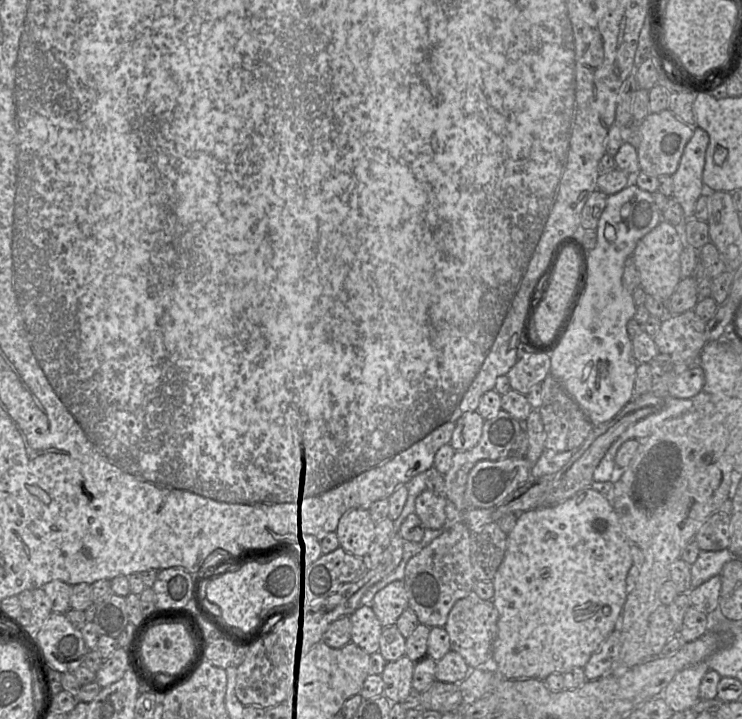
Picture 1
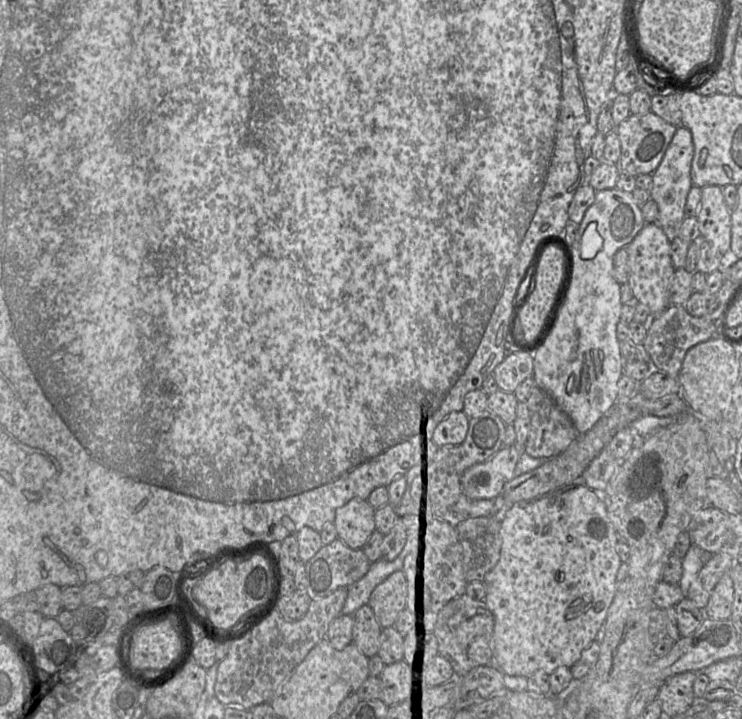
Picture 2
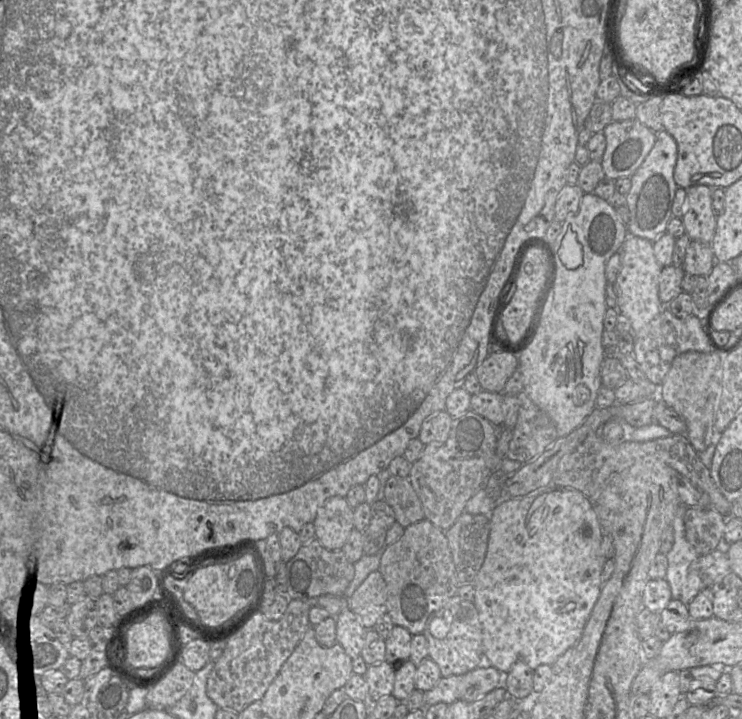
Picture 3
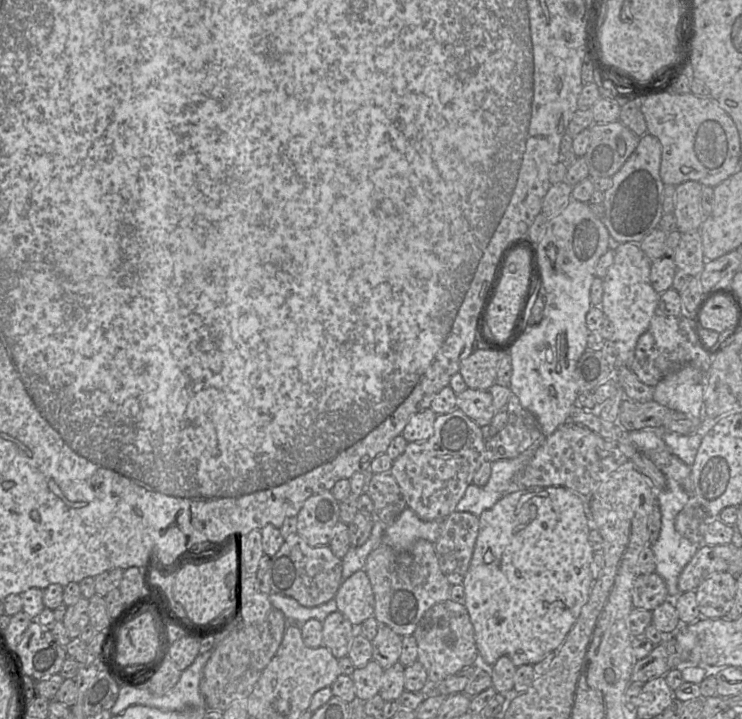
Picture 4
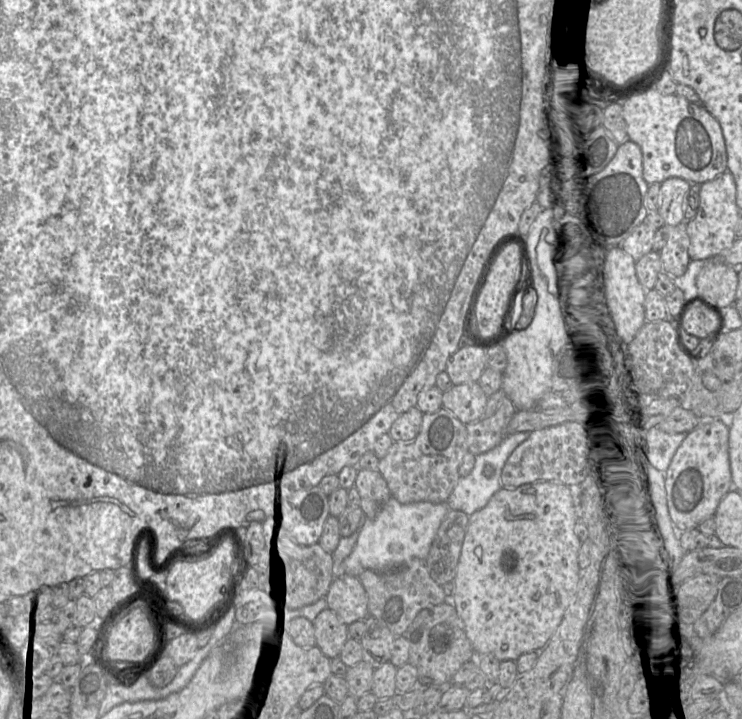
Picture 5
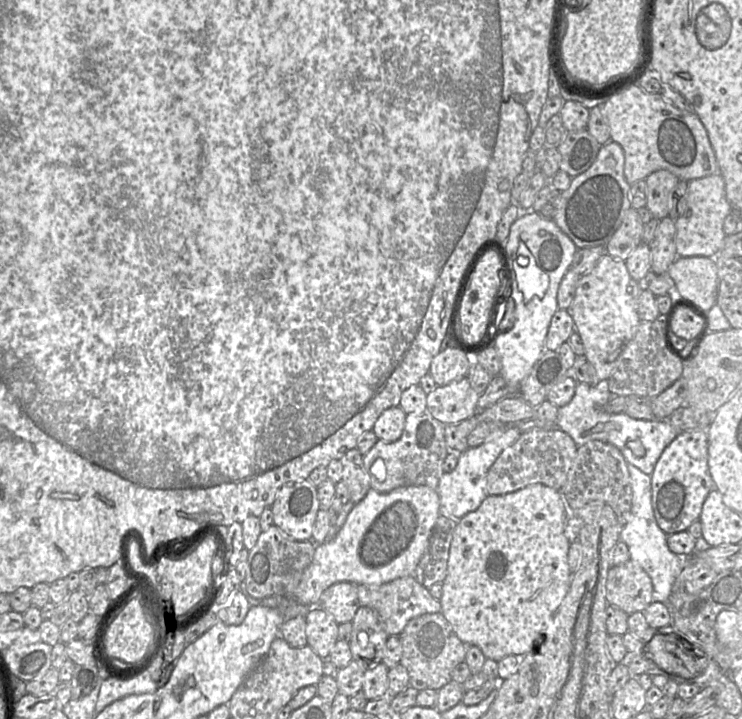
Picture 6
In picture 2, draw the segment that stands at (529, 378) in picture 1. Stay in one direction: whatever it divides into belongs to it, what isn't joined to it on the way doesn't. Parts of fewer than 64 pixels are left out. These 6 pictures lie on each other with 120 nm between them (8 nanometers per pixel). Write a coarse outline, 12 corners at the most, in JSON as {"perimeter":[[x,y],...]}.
{"perimeter":[[515,351],[494,368],[498,390],[533,375],[533,352]]}

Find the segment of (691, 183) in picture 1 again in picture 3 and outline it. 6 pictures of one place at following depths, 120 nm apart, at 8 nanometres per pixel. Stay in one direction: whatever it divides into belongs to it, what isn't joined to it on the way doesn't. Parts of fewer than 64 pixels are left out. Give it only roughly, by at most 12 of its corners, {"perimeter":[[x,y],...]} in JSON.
{"perimeter":[[666,131],[630,177],[628,234],[666,233],[679,188],[677,143]]}

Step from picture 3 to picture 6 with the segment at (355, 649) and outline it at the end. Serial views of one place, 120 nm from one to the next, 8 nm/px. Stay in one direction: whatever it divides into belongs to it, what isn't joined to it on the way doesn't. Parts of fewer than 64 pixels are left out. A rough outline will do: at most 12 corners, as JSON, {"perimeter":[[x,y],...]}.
{"perimeter":[[319,605],[306,619],[310,646],[327,659],[339,624]]}

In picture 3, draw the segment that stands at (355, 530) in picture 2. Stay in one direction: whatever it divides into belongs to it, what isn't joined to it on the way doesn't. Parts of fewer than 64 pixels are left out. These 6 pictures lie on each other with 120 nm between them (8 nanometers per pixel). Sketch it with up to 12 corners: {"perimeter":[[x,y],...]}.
{"perimeter":[[346,497],[330,498],[313,522],[325,548],[341,550],[354,529]]}

